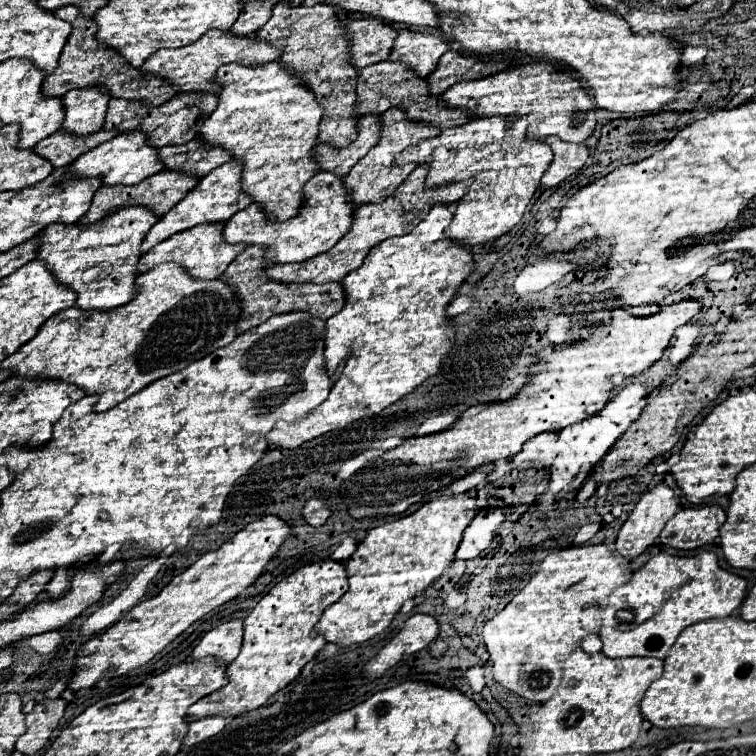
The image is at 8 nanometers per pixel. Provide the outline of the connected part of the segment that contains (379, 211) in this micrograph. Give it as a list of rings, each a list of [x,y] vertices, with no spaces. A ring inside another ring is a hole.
[[[417,166],[407,180],[395,190],[393,196],[389,196],[385,202],[381,204],[363,204],[359,208],[353,210],[353,224],[351,230],[333,246],[333,250],[329,250],[327,254],[317,254],[315,258],[309,258],[305,262],[299,264],[275,264],[267,268],[267,278],[283,282],[283,284],[301,284],[301,282],[313,282],[313,284],[327,284],[327,282],[337,282],[341,280],[347,272],[359,268],[363,264],[363,258],[367,256],[367,252],[383,242],[385,238],[391,236],[403,236],[407,232],[411,232],[417,222],[425,216],[423,210],[419,208],[429,208],[435,206],[437,202],[443,204],[451,204],[457,202],[463,194],[467,194],[471,182],[457,182],[457,184],[447,184],[447,186],[439,186],[439,188],[425,188],[423,180],[427,176],[427,166]]]

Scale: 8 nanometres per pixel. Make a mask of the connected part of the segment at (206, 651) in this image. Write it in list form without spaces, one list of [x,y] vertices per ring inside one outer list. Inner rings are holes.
[[[227,620],[221,626],[209,630],[201,638],[191,658],[199,660],[205,656],[217,656],[227,664],[231,664],[241,650],[241,640],[243,640],[243,620]]]

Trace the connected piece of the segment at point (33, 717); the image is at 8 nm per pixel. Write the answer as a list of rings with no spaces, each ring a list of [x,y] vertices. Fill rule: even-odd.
[[[45,698],[35,704],[33,712],[27,714],[27,732],[17,740],[15,748],[23,754],[35,754],[41,750],[57,728],[67,708],[67,700],[63,698]]]

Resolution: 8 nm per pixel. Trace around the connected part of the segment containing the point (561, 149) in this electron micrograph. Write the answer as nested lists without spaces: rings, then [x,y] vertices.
[[[549,136],[545,140],[545,144],[551,146],[555,158],[553,158],[549,170],[541,178],[541,188],[557,186],[567,176],[575,174],[585,164],[585,160],[589,156],[589,150],[585,144],[569,144],[569,142],[563,142],[555,136]]]

